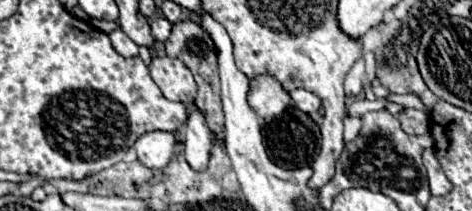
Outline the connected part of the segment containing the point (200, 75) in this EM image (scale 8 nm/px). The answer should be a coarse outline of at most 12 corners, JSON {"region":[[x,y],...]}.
{"region":[[195,21],[173,23],[167,57],[191,69],[195,105],[225,139],[217,49]]}

